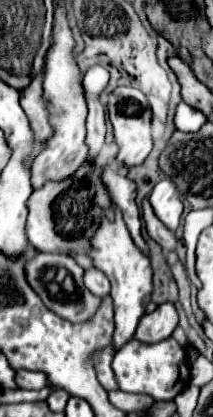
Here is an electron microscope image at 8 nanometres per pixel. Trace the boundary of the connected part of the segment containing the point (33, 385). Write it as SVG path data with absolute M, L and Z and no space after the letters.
M16 371L16 383L20 389L42 389L46 387L46 375L40 371Z

